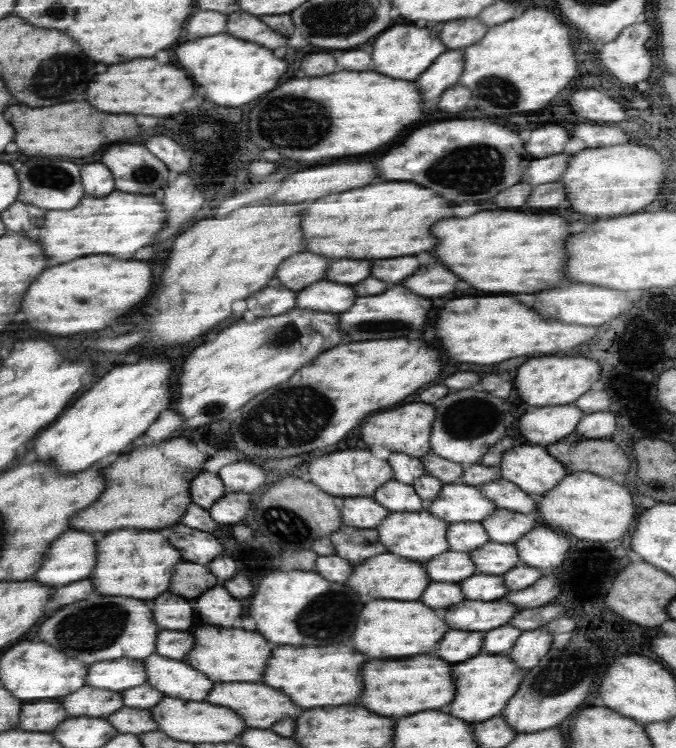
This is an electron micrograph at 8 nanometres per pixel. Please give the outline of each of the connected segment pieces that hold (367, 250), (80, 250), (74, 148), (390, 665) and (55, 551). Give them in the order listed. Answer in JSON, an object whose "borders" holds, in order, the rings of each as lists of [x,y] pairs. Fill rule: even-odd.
{"borders":[[[[382,182],[304,204],[304,232],[308,232],[308,252],[320,256],[352,260],[396,258],[432,250],[436,240],[428,232],[430,226],[450,216],[450,202],[430,188],[408,182]]],[[[118,190],[111,194],[106,198],[86,194],[80,208],[46,212],[36,240],[42,240],[44,248],[48,248],[48,260],[62,264],[90,254],[110,254],[120,256],[122,260],[130,260],[136,250],[148,246],[156,238],[164,222],[164,206],[160,202],[156,202],[152,196],[126,194]]],[[[66,102],[66,104],[58,104],[58,106],[48,106],[48,108],[28,108],[28,106],[16,104],[16,106],[8,108],[8,120],[12,120],[12,124],[16,124],[16,146],[26,156],[40,154],[40,156],[82,158],[82,156],[96,154],[104,146],[110,146],[114,142],[126,142],[128,138],[134,138],[140,134],[140,128],[138,128],[134,116],[104,114],[86,102]]],[[[428,654],[406,660],[368,660],[364,680],[368,680],[368,692],[364,692],[364,700],[360,700],[360,704],[364,708],[372,708],[372,712],[380,712],[380,716],[388,716],[390,712],[392,718],[400,718],[418,714],[420,710],[440,710],[454,698],[450,664]]],[[[82,530],[64,532],[64,536],[60,536],[56,544],[52,544],[52,552],[48,552],[48,564],[44,564],[40,572],[36,572],[34,580],[40,580],[40,584],[56,588],[88,578],[96,562],[94,550],[96,550],[94,536]]]]}

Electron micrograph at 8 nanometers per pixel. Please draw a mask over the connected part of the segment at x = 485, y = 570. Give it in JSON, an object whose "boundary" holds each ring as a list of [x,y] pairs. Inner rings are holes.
{"boundary":[[[488,541],[469,552],[477,574],[503,575],[520,562],[515,544]]]}

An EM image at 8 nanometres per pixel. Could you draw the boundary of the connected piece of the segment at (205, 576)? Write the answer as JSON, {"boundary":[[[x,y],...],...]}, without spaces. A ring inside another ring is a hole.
{"boundary":[[[180,562],[180,568],[176,568],[176,580],[172,580],[172,592],[195,600],[216,584],[220,584],[218,577],[206,566],[195,562]]]}

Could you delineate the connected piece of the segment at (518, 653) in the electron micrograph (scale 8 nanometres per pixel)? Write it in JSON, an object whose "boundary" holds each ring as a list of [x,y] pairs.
{"boundary":[[[545,627],[526,630],[516,639],[509,656],[520,668],[530,670],[550,650],[553,638]]]}

